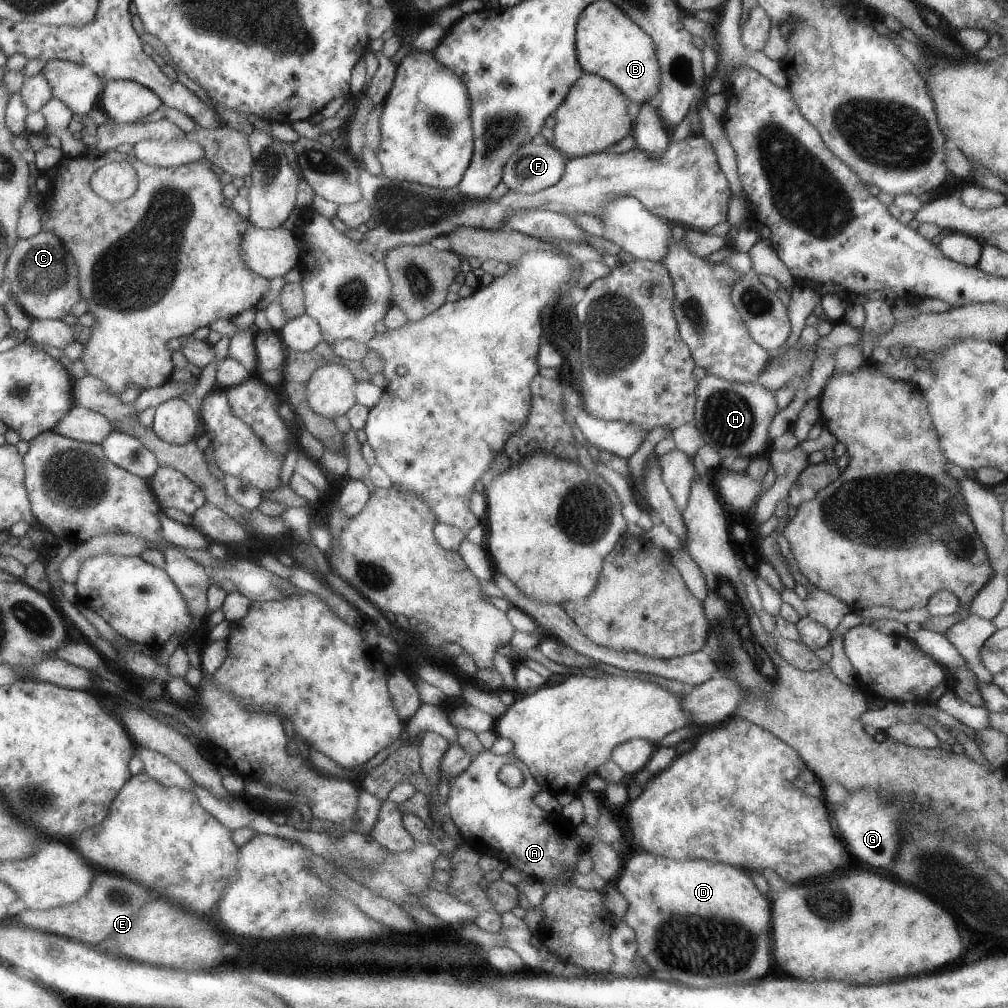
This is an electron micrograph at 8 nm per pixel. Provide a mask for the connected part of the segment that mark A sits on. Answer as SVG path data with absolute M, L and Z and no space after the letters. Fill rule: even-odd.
M484 749L471 760L461 775L449 778L442 789L447 794L445 806L458 835L462 842L479 854L500 859L525 876L538 879L551 879L566 867L569 871L575 870L575 864L586 848L577 836L577 832L583 828L573 829L561 815L547 813L534 804L533 796L542 789L525 764L513 754L497 756ZM503 764L514 765L521 771L521 786L509 788L497 778L497 772Z

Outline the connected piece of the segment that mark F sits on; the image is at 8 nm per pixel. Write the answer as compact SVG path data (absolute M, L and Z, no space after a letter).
M526 143L507 158L502 169L501 181L512 192L540 192L559 182L566 159L550 143Z

